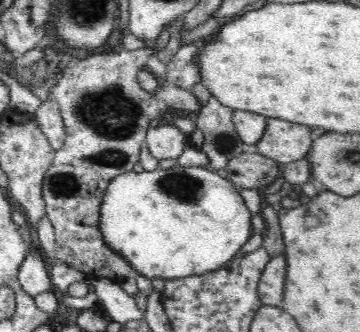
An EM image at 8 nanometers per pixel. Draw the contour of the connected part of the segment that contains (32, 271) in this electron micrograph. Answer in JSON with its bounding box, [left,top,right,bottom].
[16,246,52,298]

